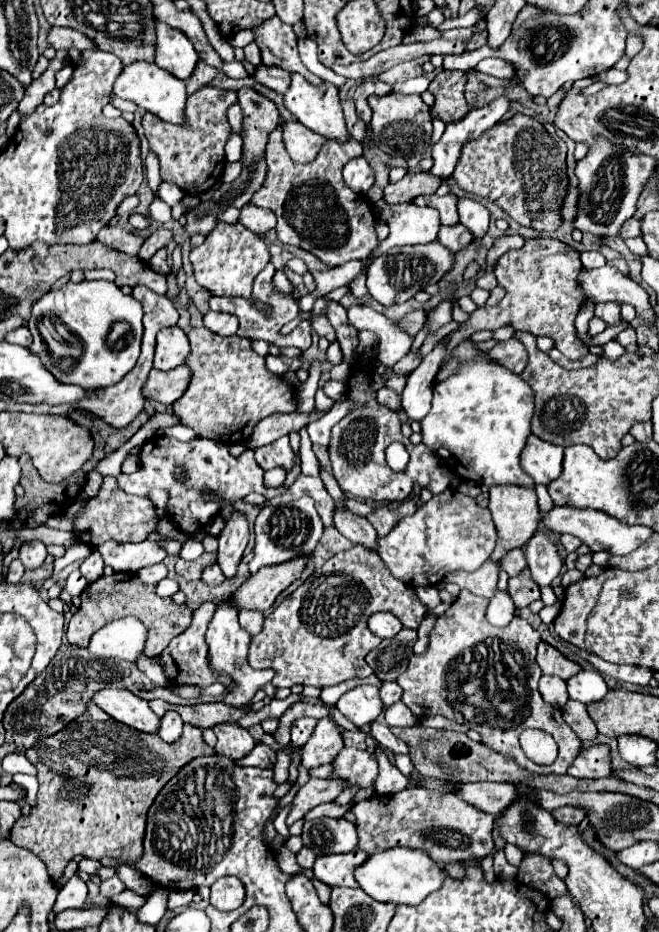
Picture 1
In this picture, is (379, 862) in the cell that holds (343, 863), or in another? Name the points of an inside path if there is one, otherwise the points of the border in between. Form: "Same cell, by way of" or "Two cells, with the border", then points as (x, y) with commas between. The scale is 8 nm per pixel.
Two cells, with the border (358, 887), (358, 882), (355, 880), (353, 872), (357, 866), (360, 866), (367, 860), (368, 855)

